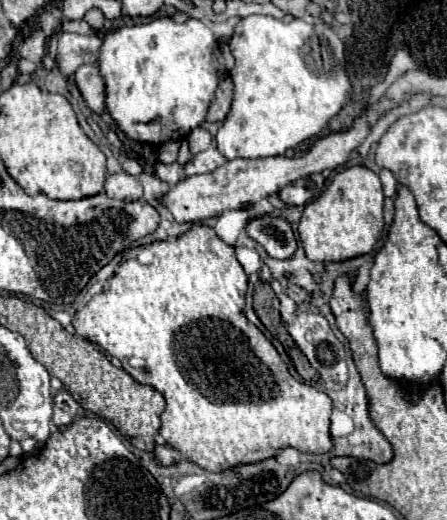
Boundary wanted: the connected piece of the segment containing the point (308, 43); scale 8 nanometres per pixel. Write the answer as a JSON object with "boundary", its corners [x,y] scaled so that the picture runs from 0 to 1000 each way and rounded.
{"boundary":[[[555,31],[528,50],[515,77],[528,127],[515,138],[523,158],[519,208],[488,250],[488,288],[510,304],[600,304],[626,300],[694,262],[720,254],[743,223],[783,192],[783,154],[774,146],[770,85],[738,50],[689,46],[671,35],[631,42],[609,31]]]}

